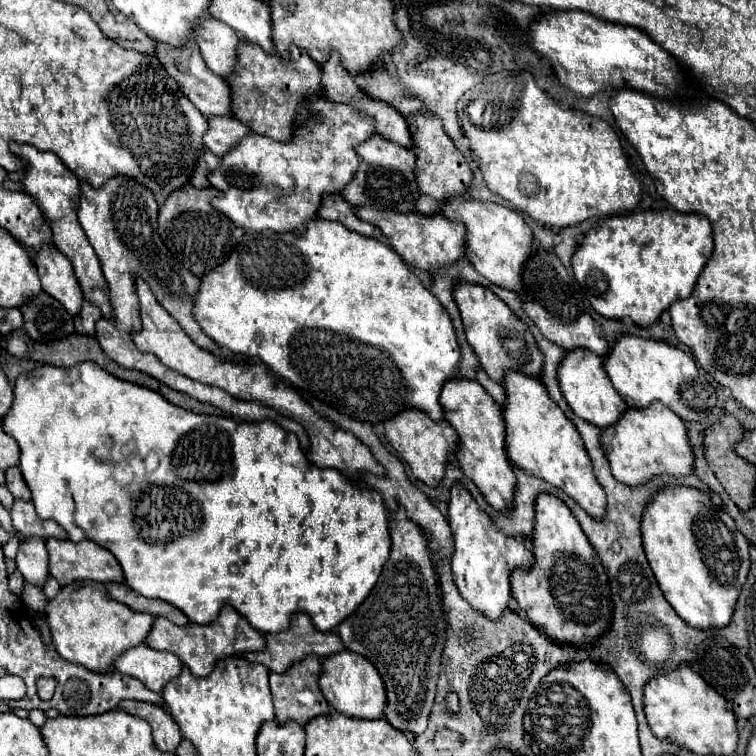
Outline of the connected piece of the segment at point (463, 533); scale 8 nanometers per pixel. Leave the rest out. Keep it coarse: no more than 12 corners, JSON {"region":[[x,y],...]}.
{"region":[[462,485],[450,491],[454,583],[500,619],[532,543],[500,533]]}

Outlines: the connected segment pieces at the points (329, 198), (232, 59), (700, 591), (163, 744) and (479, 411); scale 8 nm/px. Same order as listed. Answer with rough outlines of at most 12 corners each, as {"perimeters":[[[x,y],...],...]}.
{"perimeters":[[[342,195],[322,199],[320,219],[340,221],[366,237],[380,229],[362,221]],[[204,19],[196,43],[214,75],[228,79],[238,59],[238,35]],[[666,487],[642,541],[672,609],[726,627],[748,541],[698,489]],[[128,699],[118,709],[146,719],[160,751],[182,741],[164,705]],[[478,381],[444,385],[460,469],[488,505],[516,491],[500,405]]]}

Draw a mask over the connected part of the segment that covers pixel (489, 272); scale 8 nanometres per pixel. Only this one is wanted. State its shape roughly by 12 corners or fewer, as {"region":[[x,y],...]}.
{"region":[[470,197],[442,215],[466,225],[466,257],[490,283],[520,291],[536,247],[522,215]]}

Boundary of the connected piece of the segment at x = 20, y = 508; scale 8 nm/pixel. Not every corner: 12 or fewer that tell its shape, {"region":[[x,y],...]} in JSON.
{"region":[[16,499],[10,511],[22,537],[68,539],[56,521],[36,515],[32,501]]}

